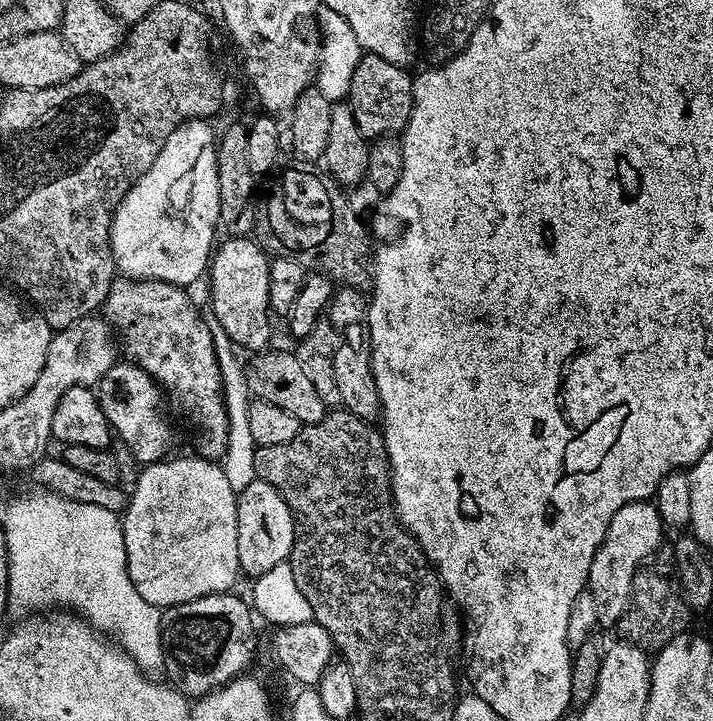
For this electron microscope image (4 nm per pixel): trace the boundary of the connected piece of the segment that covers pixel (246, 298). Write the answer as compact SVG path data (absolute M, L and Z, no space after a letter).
M230 236L215 245L211 261L206 269L206 280L212 283L212 316L222 322L222 330L236 345L248 354L265 351L272 336L270 302L269 253L255 239L246 236Z

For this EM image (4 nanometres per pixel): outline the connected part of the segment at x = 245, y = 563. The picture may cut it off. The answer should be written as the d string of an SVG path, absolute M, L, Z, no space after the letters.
M256 479L236 497L236 521L238 522L238 562L245 577L255 578L274 570L291 557L296 521L294 513L284 501L284 495L270 482Z

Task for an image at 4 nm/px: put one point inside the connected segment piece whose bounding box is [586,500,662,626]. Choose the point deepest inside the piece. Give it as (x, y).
(634, 532)

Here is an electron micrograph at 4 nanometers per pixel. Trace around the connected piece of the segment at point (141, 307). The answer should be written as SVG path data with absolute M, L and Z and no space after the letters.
M120 278L108 291L108 298L102 305L103 319L118 333L119 343L129 361L152 375L160 385L163 395L184 416L192 419L196 427L196 448L203 459L219 461L228 445L228 405L224 391L224 377L220 375L220 363L216 357L216 347L212 341L209 321L200 317L198 309L192 305L185 289L179 284L167 284L161 280L134 280Z

